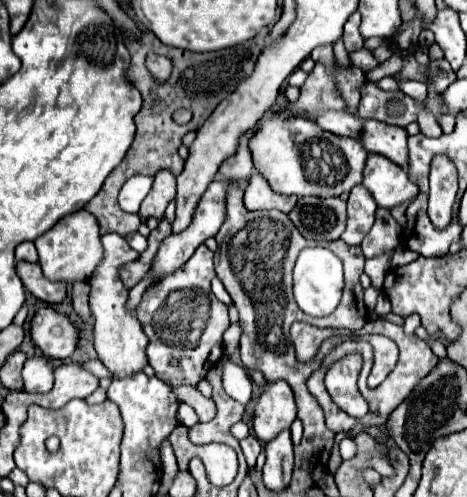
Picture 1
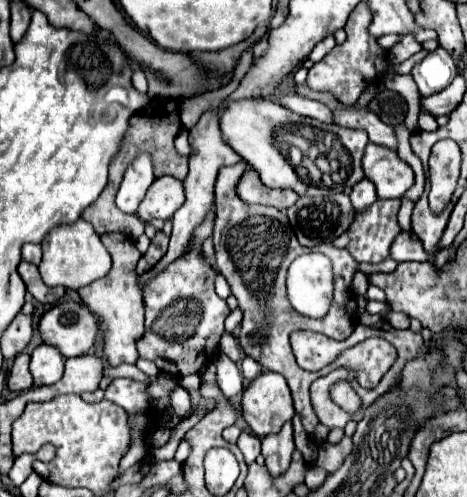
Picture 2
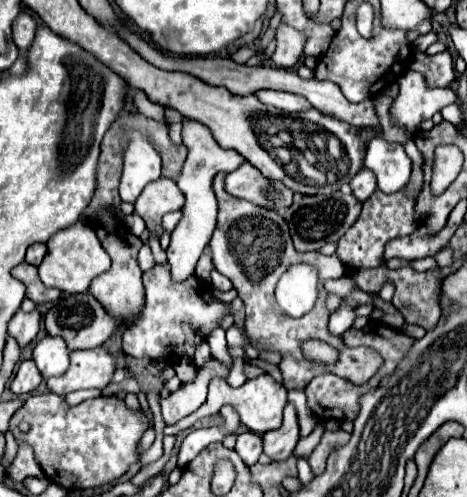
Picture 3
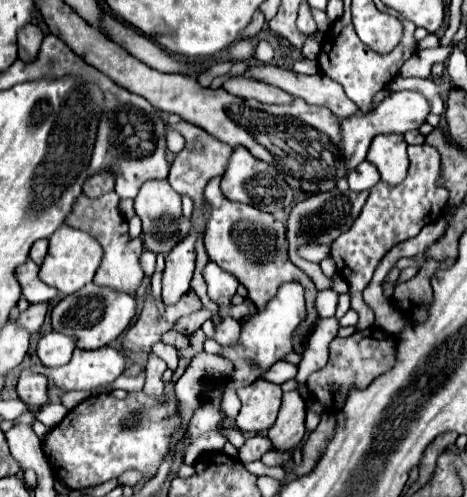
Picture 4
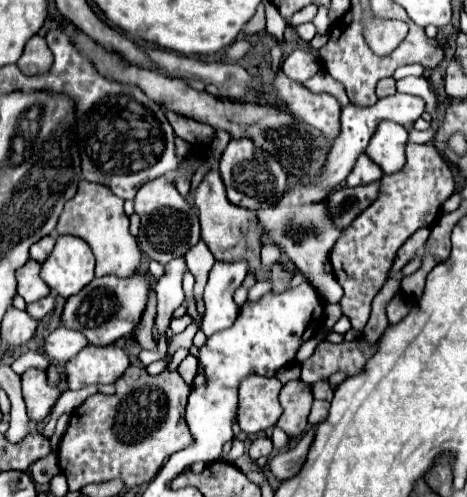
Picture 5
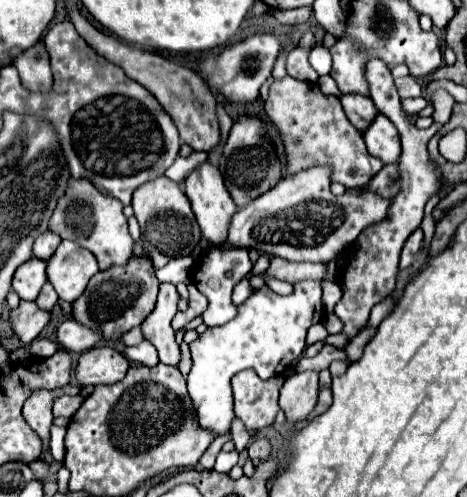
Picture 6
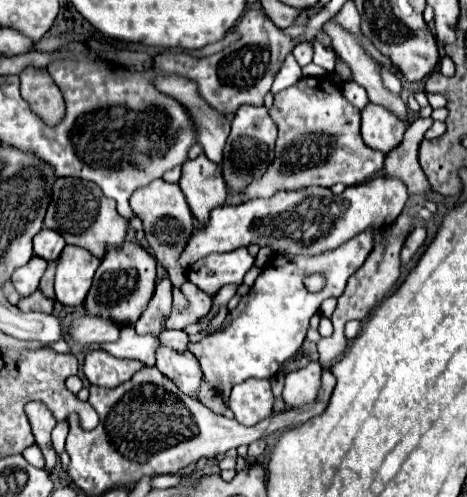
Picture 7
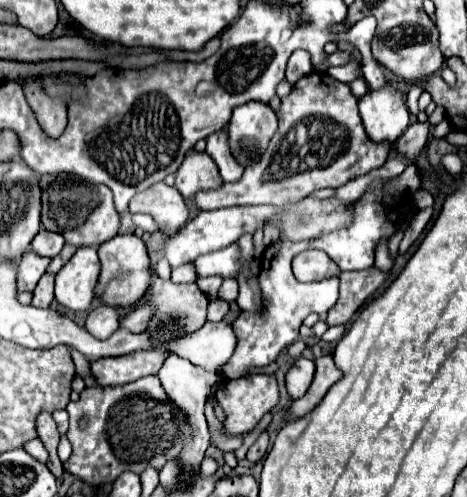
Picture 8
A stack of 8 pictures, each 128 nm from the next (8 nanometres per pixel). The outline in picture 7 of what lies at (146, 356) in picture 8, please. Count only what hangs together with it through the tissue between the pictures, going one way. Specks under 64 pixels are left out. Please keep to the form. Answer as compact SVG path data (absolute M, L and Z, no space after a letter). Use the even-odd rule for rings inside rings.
M96 348L86 354L82 370L90 384L114 388L130 380L140 368L144 368L144 364L140 364L138 360L122 360Z

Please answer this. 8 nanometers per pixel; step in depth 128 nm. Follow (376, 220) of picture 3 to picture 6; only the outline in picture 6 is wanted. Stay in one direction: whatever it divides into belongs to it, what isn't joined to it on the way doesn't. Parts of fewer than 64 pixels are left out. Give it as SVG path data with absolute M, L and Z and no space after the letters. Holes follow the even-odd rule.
M370 60L366 66L366 80L370 84L370 98L378 106L378 110L390 118L402 138L402 156L398 160L400 168L400 196L394 196L390 200L388 216L376 224L370 224L364 228L364 232L354 240L354 244L348 248L344 254L344 268L340 270L338 284L342 288L342 300L336 304L336 316L344 322L344 334L354 338L368 322L370 310L374 304L382 302L386 296L392 294L394 284L396 284L396 274L398 274L398 258L400 250L406 242L406 238L420 228L422 218L424 218L424 206L426 202L436 196L442 190L440 184L440 168L432 164L426 144L428 140L438 132L438 124L432 124L426 130L416 128L408 116L404 116L400 108L400 96L394 86L394 78L388 68L384 68L382 60Z

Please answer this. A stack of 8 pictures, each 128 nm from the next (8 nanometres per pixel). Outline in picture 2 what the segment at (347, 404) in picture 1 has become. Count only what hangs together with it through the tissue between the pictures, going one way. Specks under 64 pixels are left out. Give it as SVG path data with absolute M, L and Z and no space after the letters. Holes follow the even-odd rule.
M338 380L336 384L332 384L330 388L330 394L332 394L332 400L346 412L356 412L362 408L362 400L360 396L352 390L350 382L348 380Z

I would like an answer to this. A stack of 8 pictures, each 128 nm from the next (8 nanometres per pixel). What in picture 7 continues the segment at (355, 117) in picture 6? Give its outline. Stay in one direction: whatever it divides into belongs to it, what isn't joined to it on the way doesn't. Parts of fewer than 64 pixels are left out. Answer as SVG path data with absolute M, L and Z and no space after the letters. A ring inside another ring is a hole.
M346 82L346 84L342 86L342 94L344 94L344 96L350 100L350 104L356 106L358 110L364 110L366 104L370 102L368 96L366 96L366 92L364 92L364 88L360 88L356 82Z

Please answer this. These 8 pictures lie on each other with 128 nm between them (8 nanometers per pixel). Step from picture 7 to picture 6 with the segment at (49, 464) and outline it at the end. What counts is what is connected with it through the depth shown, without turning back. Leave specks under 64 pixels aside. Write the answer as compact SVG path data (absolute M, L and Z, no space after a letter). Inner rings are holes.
M72 384L55 389L55 390L36 390L32 392L32 396L28 396L28 400L24 402L24 410L22 410L22 416L24 420L36 430L36 434L46 442L50 438L50 426L52 426L52 404L56 400L56 396L62 396L64 394L78 395L81 387Z

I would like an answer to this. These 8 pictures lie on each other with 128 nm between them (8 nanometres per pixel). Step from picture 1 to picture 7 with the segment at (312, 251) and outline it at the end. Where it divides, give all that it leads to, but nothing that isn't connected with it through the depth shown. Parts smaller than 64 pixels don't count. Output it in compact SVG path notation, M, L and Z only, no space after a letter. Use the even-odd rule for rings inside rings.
M368 228L360 236L354 236L336 250L320 256L290 256L286 260L278 260L278 256L274 256L274 268L262 270L250 292L242 296L234 310L228 312L222 328L188 346L188 350L198 358L204 374L198 400L212 412L224 414L228 410L228 396L234 384L244 382L246 378L276 376L282 364L300 350L306 338L308 322L314 314L318 314L322 300L330 296L338 298L344 292L346 280L364 264L370 250L372 230ZM314 272L326 278L326 286L320 292L308 292L304 286L304 276Z

